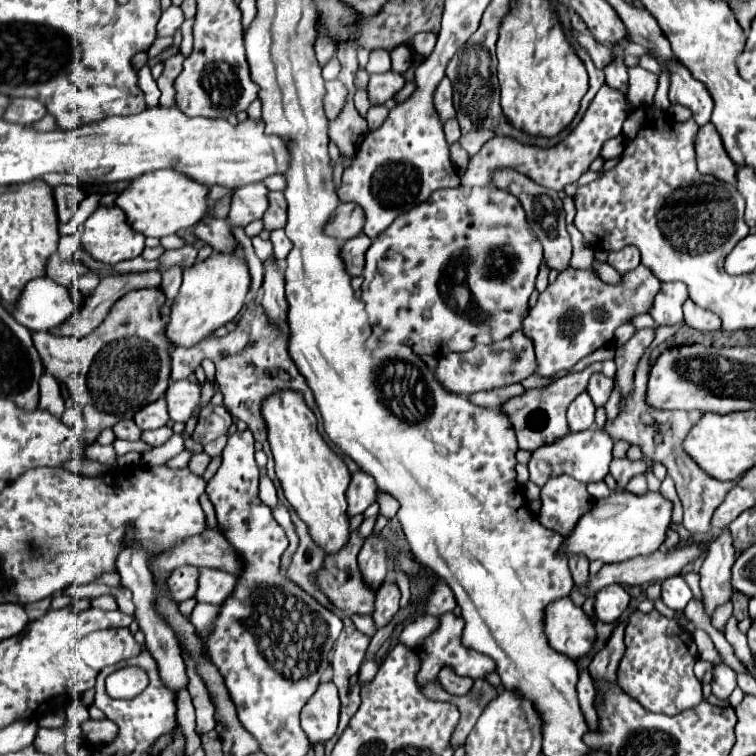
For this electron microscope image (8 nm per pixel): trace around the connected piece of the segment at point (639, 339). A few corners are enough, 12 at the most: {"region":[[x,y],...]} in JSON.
{"region":[[640,329],[616,351],[616,379],[626,397],[654,329]]}

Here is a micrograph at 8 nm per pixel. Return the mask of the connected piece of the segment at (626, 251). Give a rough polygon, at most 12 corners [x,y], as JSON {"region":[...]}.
{"region":[[634,245],[608,253],[608,263],[626,273],[640,265],[640,251]]}

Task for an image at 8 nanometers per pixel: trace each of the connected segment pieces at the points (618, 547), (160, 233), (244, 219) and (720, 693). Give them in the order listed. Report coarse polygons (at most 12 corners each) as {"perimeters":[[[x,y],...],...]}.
{"perimeters":[[[612,491],[566,539],[568,557],[620,563],[664,543],[672,501]],[[160,169],[118,195],[134,231],[164,237],[210,213],[210,187]],[[264,183],[234,191],[228,221],[246,227],[268,209]],[[724,663],[712,669],[712,693],[728,699],[736,689],[736,673]]]}

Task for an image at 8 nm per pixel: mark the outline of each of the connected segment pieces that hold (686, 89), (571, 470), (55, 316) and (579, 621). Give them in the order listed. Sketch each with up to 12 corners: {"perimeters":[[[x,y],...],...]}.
{"perimeters":[[[672,61],[670,103],[688,105],[698,125],[712,115],[712,97],[684,65]],[[602,429],[570,433],[540,447],[530,481],[608,475],[614,439]],[[28,281],[10,313],[34,333],[72,317],[68,287]],[[570,597],[544,609],[544,635],[554,651],[586,655],[594,623]]]}

